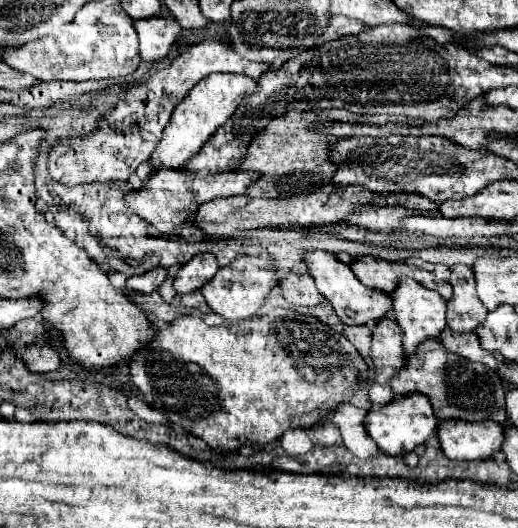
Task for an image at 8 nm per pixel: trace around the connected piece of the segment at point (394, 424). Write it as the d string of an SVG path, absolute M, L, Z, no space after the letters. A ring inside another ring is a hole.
M411 393L411 397L395 397L389 405L383 405L379 409L371 409L365 417L365 429L371 435L371 439L379 445L379 449L385 455L407 455L415 447L425 445L425 441L437 433L439 421L433 413L431 401L423 397L421 393Z

